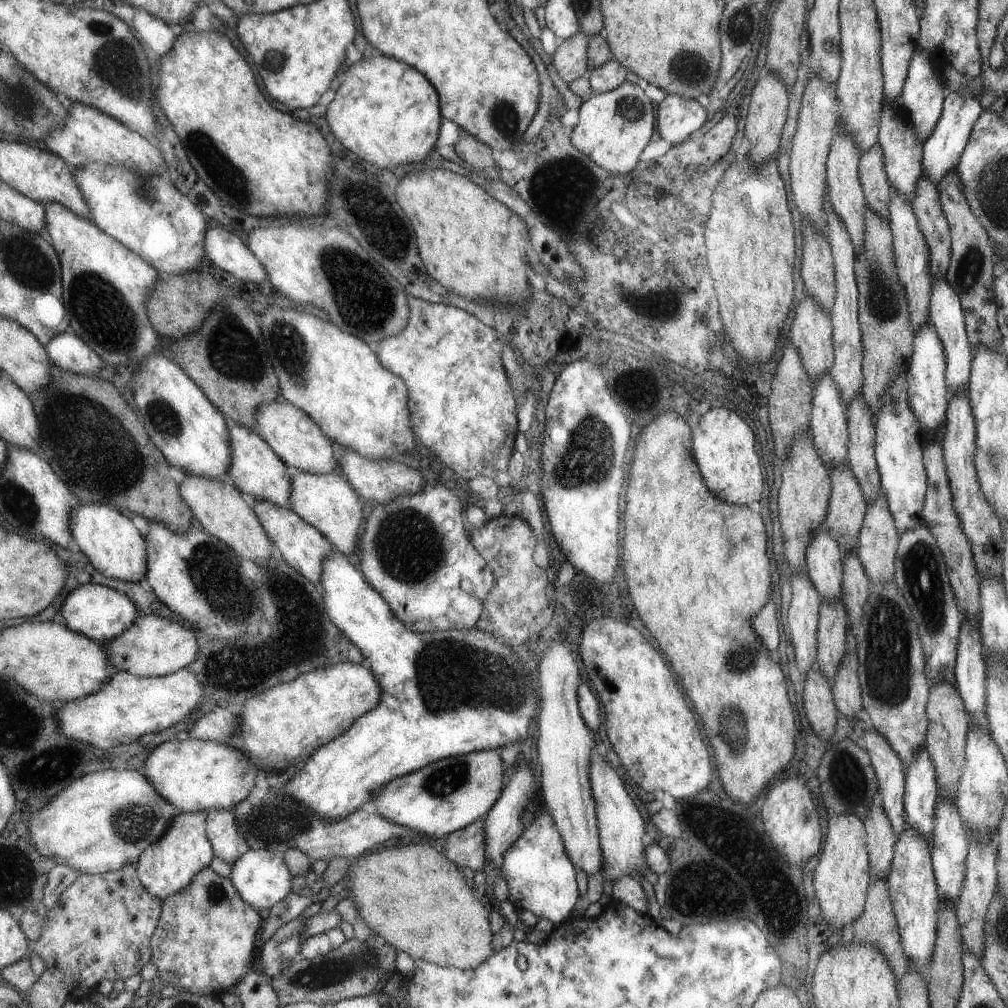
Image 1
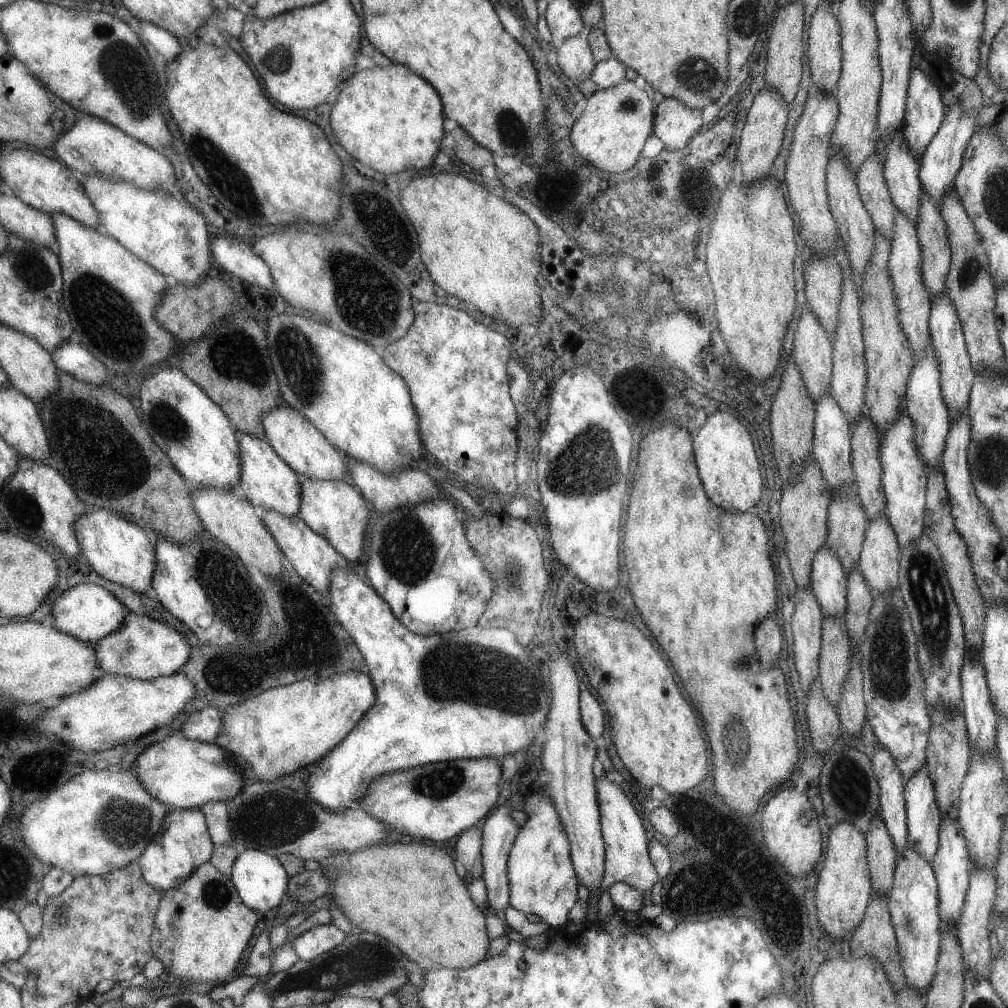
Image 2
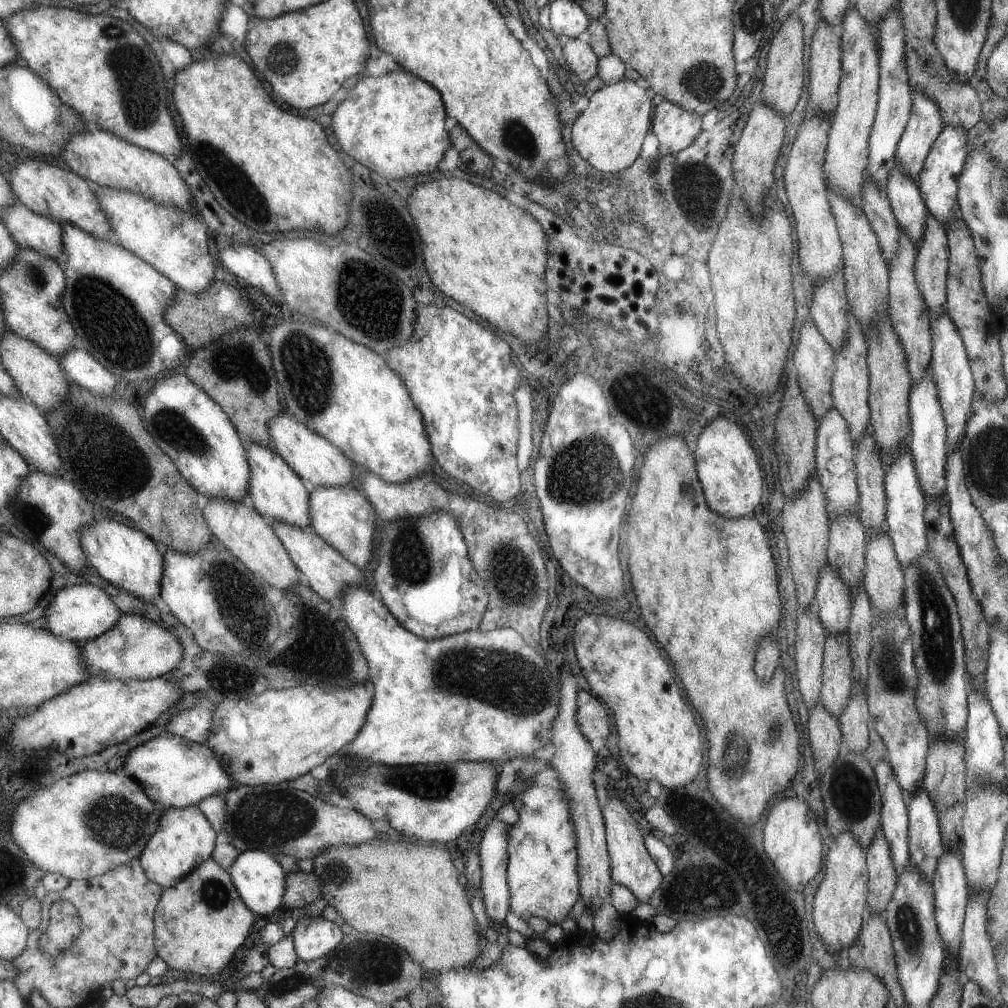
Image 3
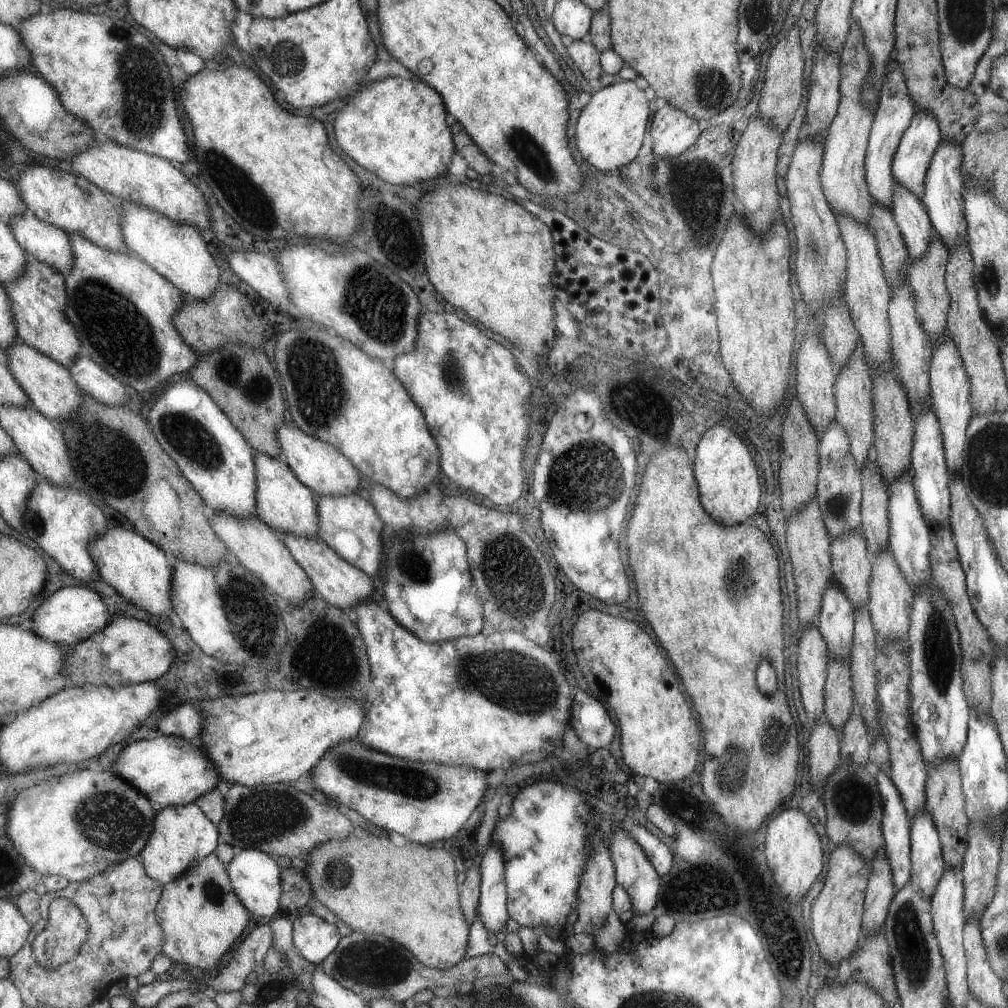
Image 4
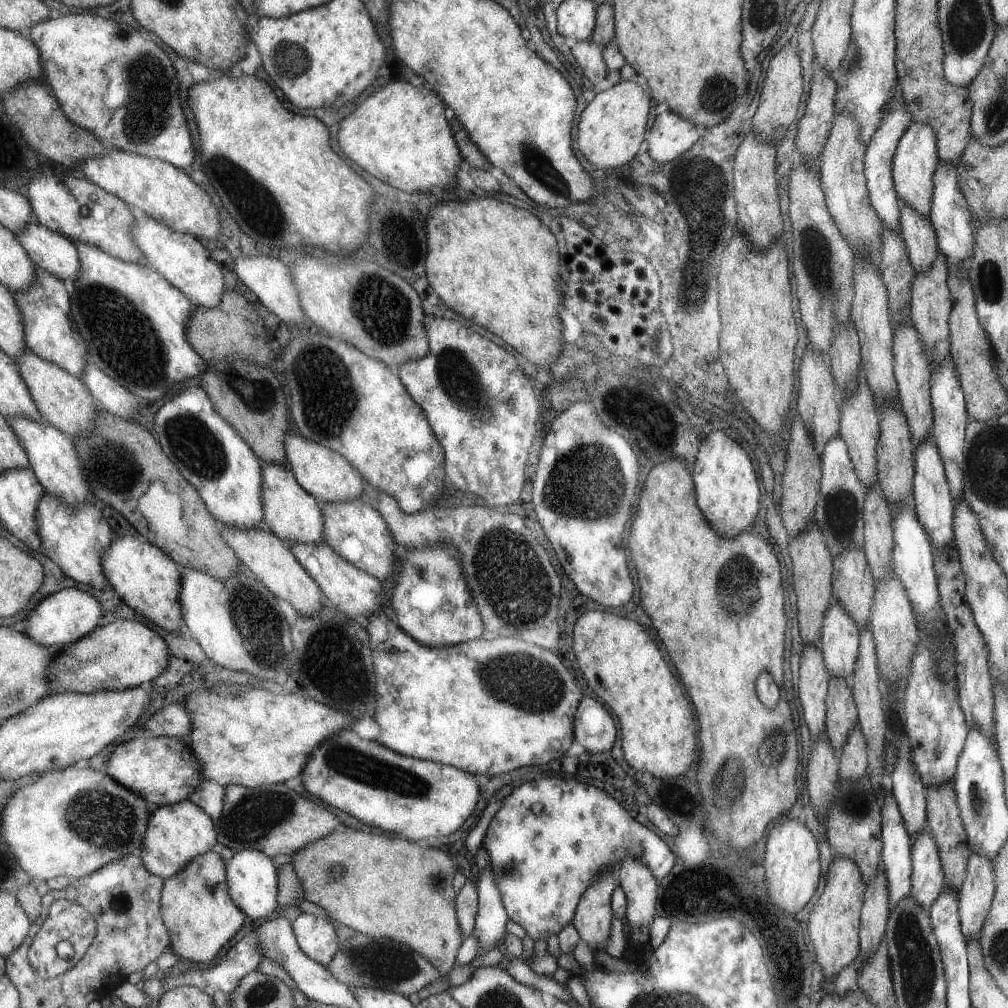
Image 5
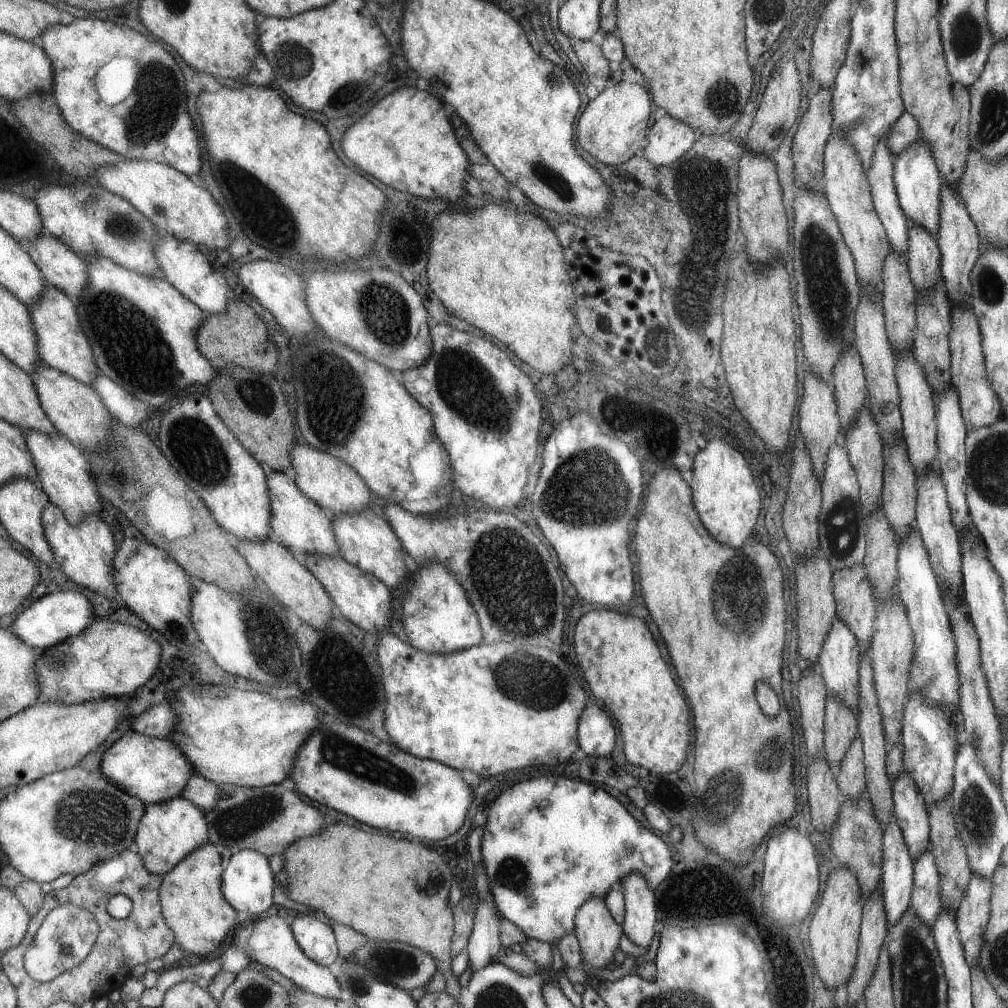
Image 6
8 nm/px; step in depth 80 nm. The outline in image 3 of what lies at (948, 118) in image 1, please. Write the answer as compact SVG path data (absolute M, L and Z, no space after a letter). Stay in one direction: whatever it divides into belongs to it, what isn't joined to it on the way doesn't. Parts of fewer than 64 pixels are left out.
M945 125L935 137L917 178L920 194L927 207L927 214L936 218L937 222L940 222L944 228L949 221L955 220L956 217L956 192L958 191L956 180L961 174L964 160L969 153L965 149L966 132L953 125Z

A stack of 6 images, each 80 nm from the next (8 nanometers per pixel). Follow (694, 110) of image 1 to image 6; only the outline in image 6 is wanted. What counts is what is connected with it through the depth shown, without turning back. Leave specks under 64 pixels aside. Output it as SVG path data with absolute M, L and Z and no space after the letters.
M665 114L649 128L648 145L641 153L653 166L667 166L687 153L693 142L693 129Z

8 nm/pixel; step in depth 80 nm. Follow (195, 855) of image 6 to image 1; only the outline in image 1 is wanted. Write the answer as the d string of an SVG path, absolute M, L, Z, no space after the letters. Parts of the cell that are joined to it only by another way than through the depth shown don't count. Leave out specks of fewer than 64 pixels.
M210 866L204 868L185 890L180 890L162 904L164 912L152 936L152 962L159 967L159 978L169 985L196 995L219 995L245 978L255 954L255 940L261 928L261 914L239 894L230 878L217 874Z

